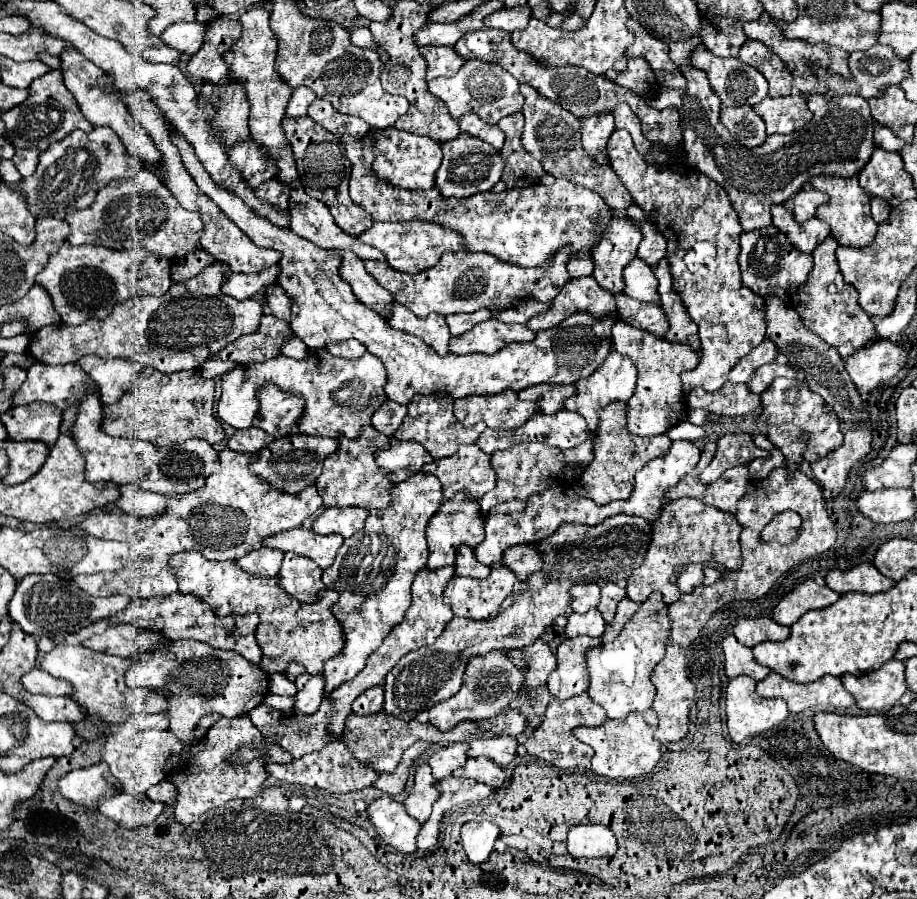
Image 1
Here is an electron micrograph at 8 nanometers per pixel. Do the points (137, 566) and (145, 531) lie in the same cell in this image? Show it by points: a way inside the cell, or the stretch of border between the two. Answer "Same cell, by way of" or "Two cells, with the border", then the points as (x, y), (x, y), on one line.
Same cell, by way of (143, 554), (147, 542)

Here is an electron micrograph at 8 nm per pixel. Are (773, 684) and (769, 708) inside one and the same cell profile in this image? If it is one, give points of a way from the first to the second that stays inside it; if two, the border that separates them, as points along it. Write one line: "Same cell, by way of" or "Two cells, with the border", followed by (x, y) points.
Two cells, with the border (757, 682), (755, 688), (756, 693), (765, 698), (784, 699), (784, 701), (787, 703), (789, 714)

